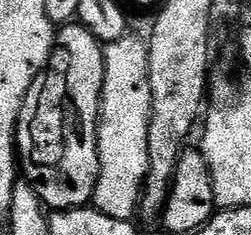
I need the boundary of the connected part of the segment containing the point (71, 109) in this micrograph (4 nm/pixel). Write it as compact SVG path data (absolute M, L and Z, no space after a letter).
M69 24L61 26L55 31L52 44L52 54L48 58L48 64L41 70L30 92L24 101L24 107L20 113L20 123L16 129L16 148L18 151L18 162L22 167L22 174L27 181L32 183L32 187L38 192L38 196L44 201L45 207L49 211L59 212L62 210L74 210L84 208L91 203L92 193L96 190L98 176L100 175L100 153L98 152L98 140L96 131L100 128L100 97L104 91L104 46L93 36L88 29L79 24Z

